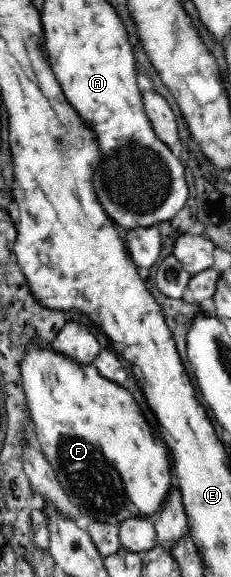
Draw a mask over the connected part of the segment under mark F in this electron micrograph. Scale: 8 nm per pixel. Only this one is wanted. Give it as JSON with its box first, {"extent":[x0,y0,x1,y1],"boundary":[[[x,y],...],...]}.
{"extent":[21,341,172,524],"boundary":[[[29,341],[29,345],[27,345],[25,357],[23,357],[23,361],[21,361],[21,377],[28,411],[32,418],[31,423],[34,433],[39,440],[40,447],[47,461],[55,470],[59,483],[63,486],[67,496],[69,496],[69,500],[79,509],[80,515],[101,522],[108,521],[109,523],[120,524],[122,521],[125,521],[125,519],[129,519],[129,517],[143,516],[152,518],[152,516],[165,505],[167,495],[169,495],[169,489],[172,487],[171,457],[169,457],[170,454],[167,452],[167,446],[165,447],[165,445],[163,445],[163,439],[159,435],[153,434],[153,431],[149,428],[149,424],[145,420],[144,414],[139,408],[139,404],[137,404],[133,395],[128,390],[119,383],[101,377],[98,374],[98,369],[96,369],[92,363],[89,363],[89,365],[80,365],[80,363],[71,359],[68,355],[61,355],[58,351],[53,351],[50,349],[50,345],[40,347],[36,341]]]}

